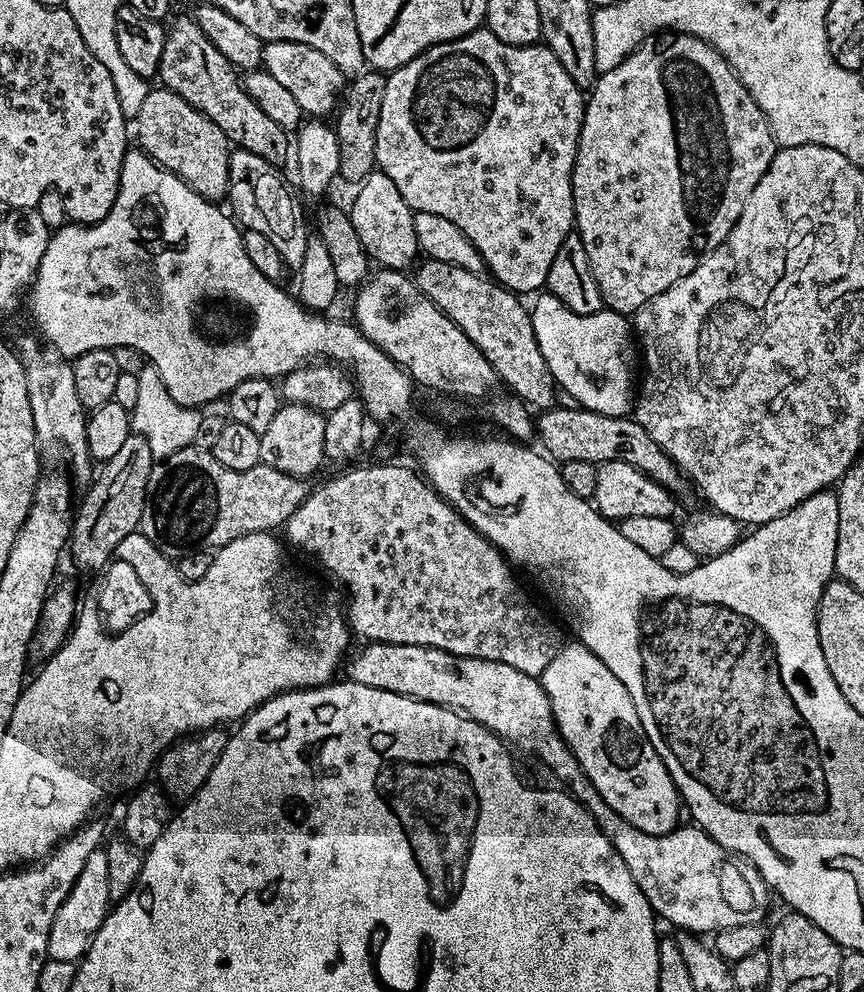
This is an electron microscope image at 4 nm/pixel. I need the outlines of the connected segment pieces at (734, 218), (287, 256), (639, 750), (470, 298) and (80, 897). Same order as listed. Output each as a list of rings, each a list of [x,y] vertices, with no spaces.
[[[665,30],[642,41],[634,52],[614,66],[614,70],[599,73],[586,96],[584,121],[576,147],[576,165],[572,171],[572,205],[576,211],[574,228],[580,233],[582,246],[586,246],[586,258],[590,258],[590,270],[594,274],[594,282],[598,282],[604,308],[621,314],[635,314],[643,304],[693,272],[701,259],[713,252],[730,234],[742,214],[742,206],[746,206],[746,198],[750,198],[750,190],[758,186],[758,178],[766,174],[777,150],[768,119],[762,114],[758,102],[754,102],[720,51],[702,38]]]
[[[236,148],[229,155],[230,182],[227,199],[232,200],[231,211],[235,219],[245,229],[258,230],[274,242],[278,254],[282,254],[285,265],[298,266],[302,258],[306,258],[306,246],[310,239],[308,224],[304,221],[304,212],[296,201],[288,184],[279,176],[277,165],[258,158],[258,154],[248,152],[244,148]]]
[[[579,642],[565,643],[554,662],[546,666],[538,679],[548,692],[552,713],[562,738],[568,743],[568,749],[574,754],[576,763],[582,766],[606,806],[630,822],[630,826],[651,836],[673,832],[678,826],[680,812],[682,816],[680,791],[670,778],[662,758],[658,758],[654,746],[647,740],[646,730],[632,701],[632,693],[626,690],[626,686],[622,686],[622,682],[614,678],[611,670],[585,644]]]
[[[425,259],[424,265],[414,272],[416,285],[440,307],[450,319],[464,331],[466,338],[490,362],[496,371],[499,383],[505,384],[507,391],[513,396],[537,409],[547,410],[553,407],[558,385],[552,379],[550,366],[546,366],[546,358],[542,358],[542,350],[538,350],[538,338],[534,334],[531,311],[526,307],[519,295],[508,291],[495,279],[487,275],[462,270],[458,266],[443,264],[437,260]]]
[[[97,850],[90,854],[90,858],[86,858],[86,866],[82,866],[78,882],[74,882],[66,902],[62,902],[62,906],[58,906],[58,914],[54,914],[54,922],[50,926],[47,959],[76,964],[84,957],[94,934],[109,914],[109,882],[110,870],[106,870],[106,854],[103,850]]]

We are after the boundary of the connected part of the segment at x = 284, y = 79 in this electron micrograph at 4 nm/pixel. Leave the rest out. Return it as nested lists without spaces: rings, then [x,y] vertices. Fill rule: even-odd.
[[[274,40],[265,43],[263,71],[274,74],[290,94],[294,94],[300,109],[312,118],[327,117],[327,112],[337,107],[346,88],[346,77],[340,73],[338,66],[322,54],[322,50],[314,50],[314,46],[306,46],[289,40]]]

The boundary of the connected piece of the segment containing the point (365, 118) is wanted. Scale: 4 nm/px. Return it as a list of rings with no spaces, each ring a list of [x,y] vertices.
[[[365,70],[347,85],[339,105],[340,117],[334,120],[340,151],[339,179],[359,182],[377,167],[376,143],[378,118],[382,114],[382,94],[386,94],[387,75],[379,70]]]

